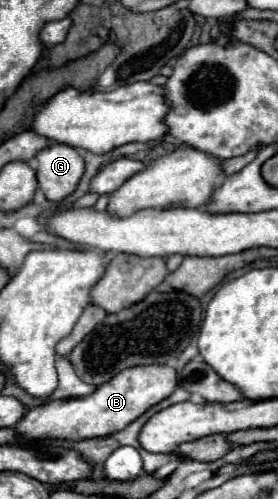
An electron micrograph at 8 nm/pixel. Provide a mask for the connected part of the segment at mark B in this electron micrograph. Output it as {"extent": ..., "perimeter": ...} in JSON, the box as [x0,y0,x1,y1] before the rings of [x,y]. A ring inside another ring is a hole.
{"extent":[16,364,178,440],"perimeter":[[[148,364],[134,366],[118,372],[112,380],[98,386],[98,390],[90,396],[48,400],[36,408],[32,408],[18,424],[16,432],[26,438],[66,438],[66,440],[82,440],[82,438],[98,438],[114,434],[142,416],[150,406],[168,398],[178,386],[178,372],[166,364]]]}

